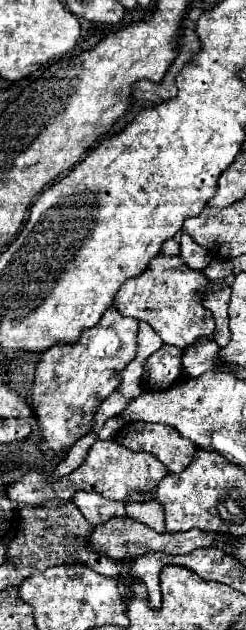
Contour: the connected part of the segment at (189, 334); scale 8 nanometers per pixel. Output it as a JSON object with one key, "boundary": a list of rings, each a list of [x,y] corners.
{"boundary":[[[157,255],[153,263],[149,263],[149,271],[139,275],[137,279],[129,279],[121,285],[113,299],[113,307],[123,317],[133,317],[137,321],[145,321],[153,327],[153,331],[167,345],[175,345],[185,349],[193,345],[197,339],[213,333],[215,323],[209,311],[201,305],[199,291],[209,283],[209,279],[201,271],[189,269],[181,257]]]}

